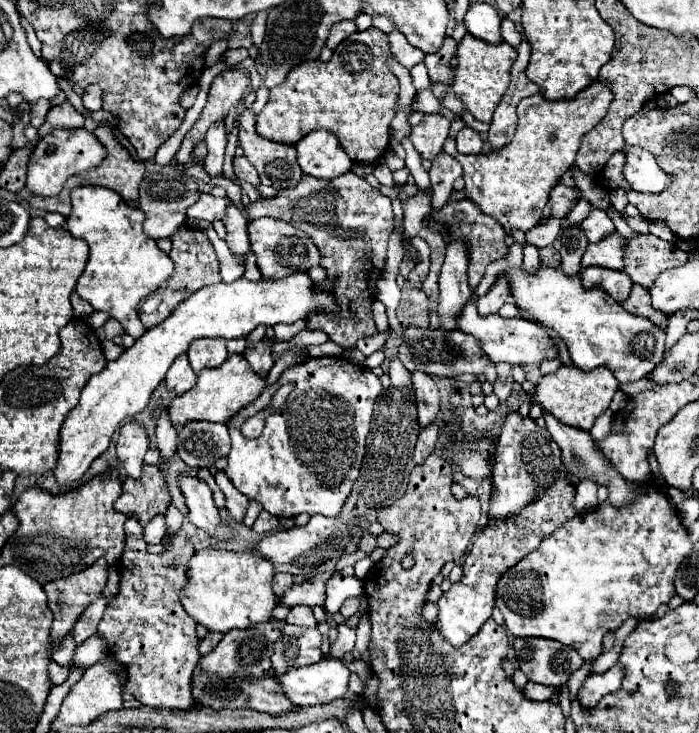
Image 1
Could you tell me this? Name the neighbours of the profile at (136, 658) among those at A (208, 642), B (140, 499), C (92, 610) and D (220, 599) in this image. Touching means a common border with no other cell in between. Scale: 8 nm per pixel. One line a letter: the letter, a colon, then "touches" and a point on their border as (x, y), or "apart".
A: touches (198, 648)
B: touches (136, 519)
C: touches (101, 619)
D: touches (184, 588)

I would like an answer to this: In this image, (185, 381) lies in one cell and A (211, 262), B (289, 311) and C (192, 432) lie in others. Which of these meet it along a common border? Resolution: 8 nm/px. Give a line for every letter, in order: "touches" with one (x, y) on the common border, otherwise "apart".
A: apart
B: touches (173, 363)
C: apart

